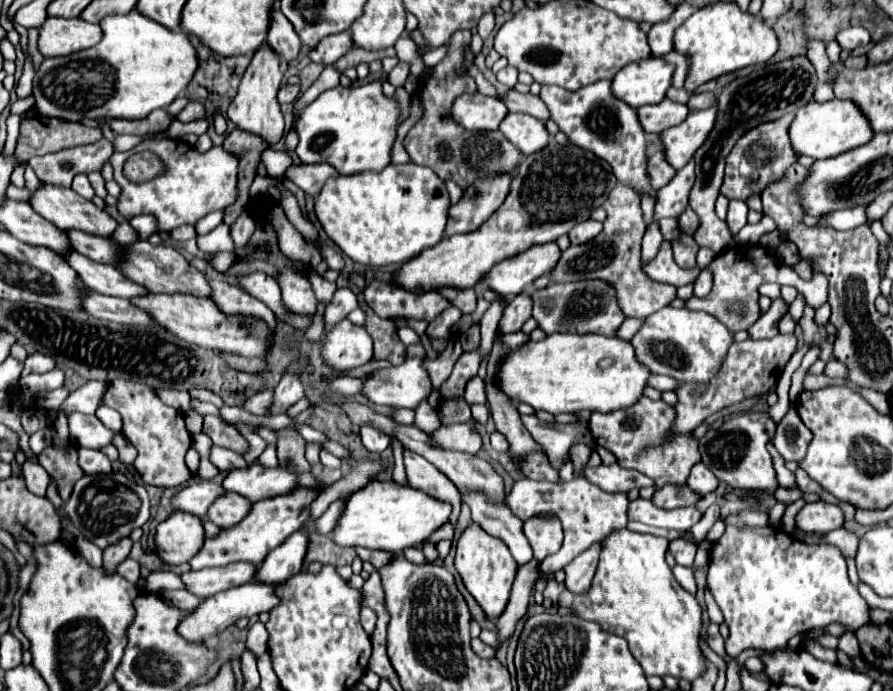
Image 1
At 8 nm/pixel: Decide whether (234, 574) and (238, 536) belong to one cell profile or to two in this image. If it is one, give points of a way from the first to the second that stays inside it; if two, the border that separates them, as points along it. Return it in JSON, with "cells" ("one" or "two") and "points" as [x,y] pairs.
{"cells":"two","points":[[192,569],[198,571],[203,570],[204,568],[227,566],[233,564],[234,562],[247,562],[248,564],[259,566]]}

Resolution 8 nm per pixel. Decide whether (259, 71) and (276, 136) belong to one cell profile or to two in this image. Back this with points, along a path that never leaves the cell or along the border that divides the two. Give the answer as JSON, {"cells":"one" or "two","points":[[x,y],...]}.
{"cells":"one","points":[[257,94]]}

